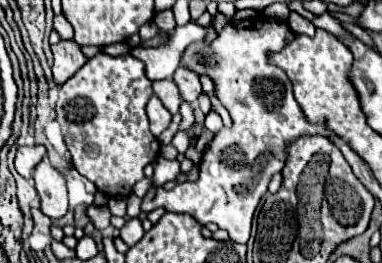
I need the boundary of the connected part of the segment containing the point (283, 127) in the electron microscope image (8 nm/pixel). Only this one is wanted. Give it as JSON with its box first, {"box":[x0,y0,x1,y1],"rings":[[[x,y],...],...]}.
{"box":[142,18,332,244],"rings":[[[252,18],[252,20],[242,20],[242,22],[230,22],[212,44],[204,44],[204,42],[194,42],[186,48],[186,54],[182,56],[182,66],[188,66],[192,70],[196,70],[196,74],[208,74],[214,84],[216,84],[216,96],[222,102],[222,106],[230,112],[232,116],[232,128],[222,128],[212,144],[208,146],[208,150],[202,156],[200,162],[200,176],[196,182],[184,182],[184,184],[176,184],[172,190],[164,190],[164,188],[150,188],[142,200],[142,210],[150,212],[158,206],[164,206],[168,212],[182,212],[182,214],[190,214],[194,216],[200,224],[208,224],[214,222],[218,224],[218,228],[228,230],[230,238],[234,242],[242,242],[246,244],[250,238],[250,224],[252,224],[252,216],[254,210],[260,202],[260,198],[266,194],[268,190],[268,182],[276,172],[282,172],[284,164],[286,164],[286,152],[288,152],[288,144],[292,144],[292,140],[298,140],[302,136],[332,136],[330,130],[326,130],[324,126],[312,126],[308,124],[304,112],[300,110],[298,102],[294,100],[292,94],[292,84],[286,78],[286,74],[276,68],[274,64],[268,62],[268,50],[282,50],[286,44],[290,44],[294,40],[294,32],[290,30],[290,26],[286,22],[278,22],[278,20],[270,20],[270,18]]]}

